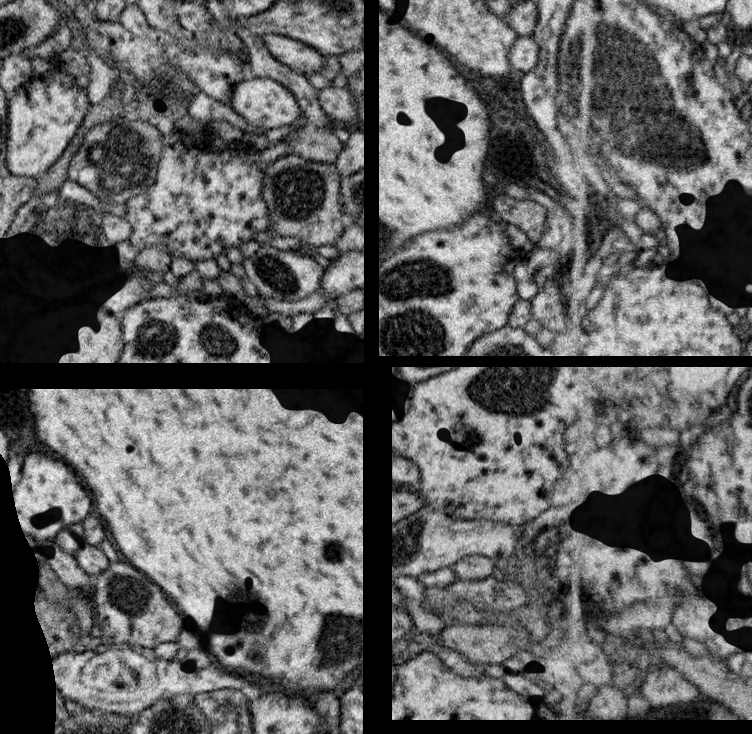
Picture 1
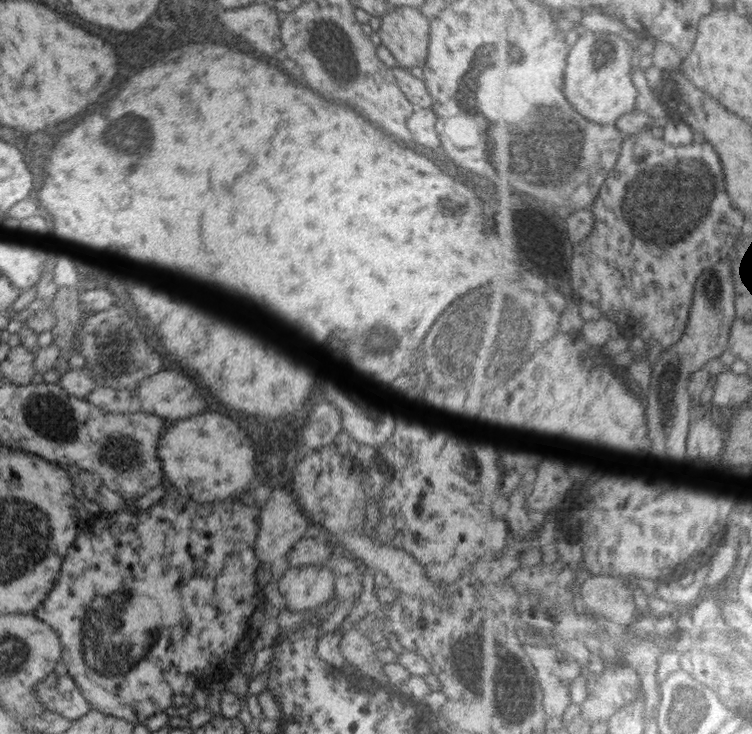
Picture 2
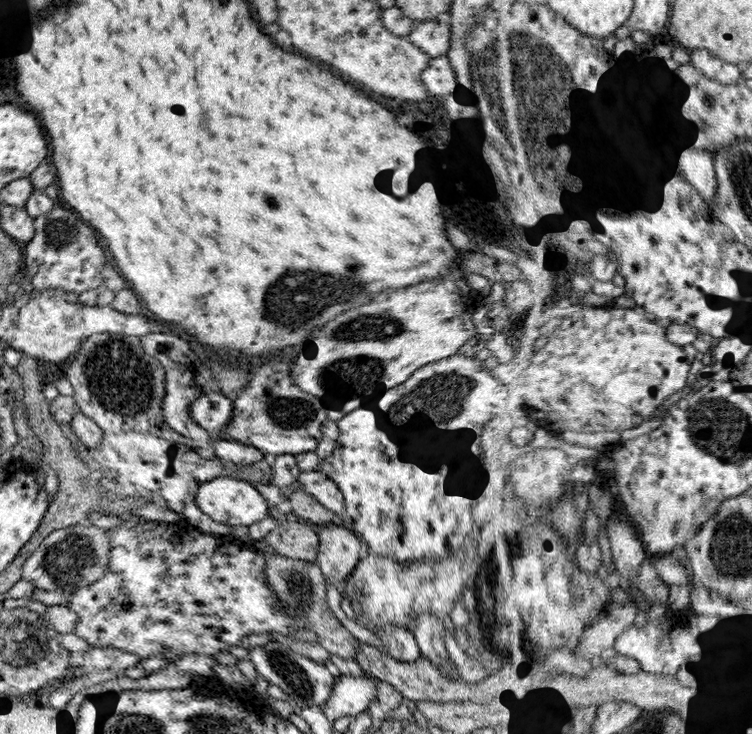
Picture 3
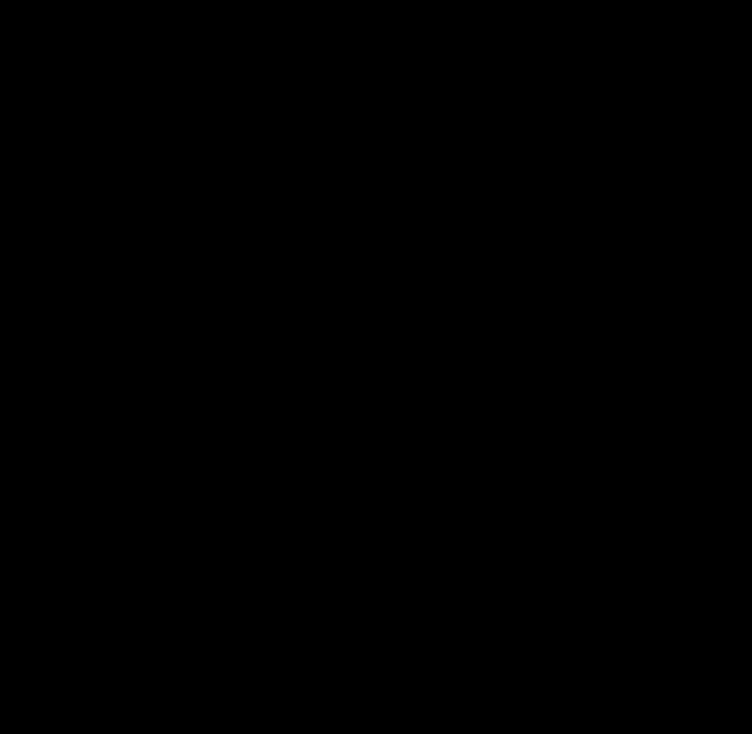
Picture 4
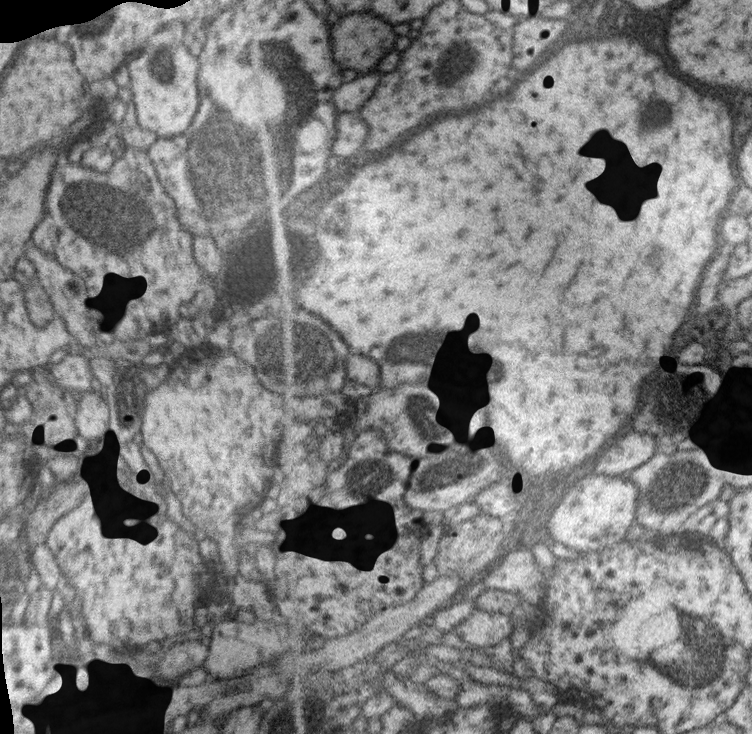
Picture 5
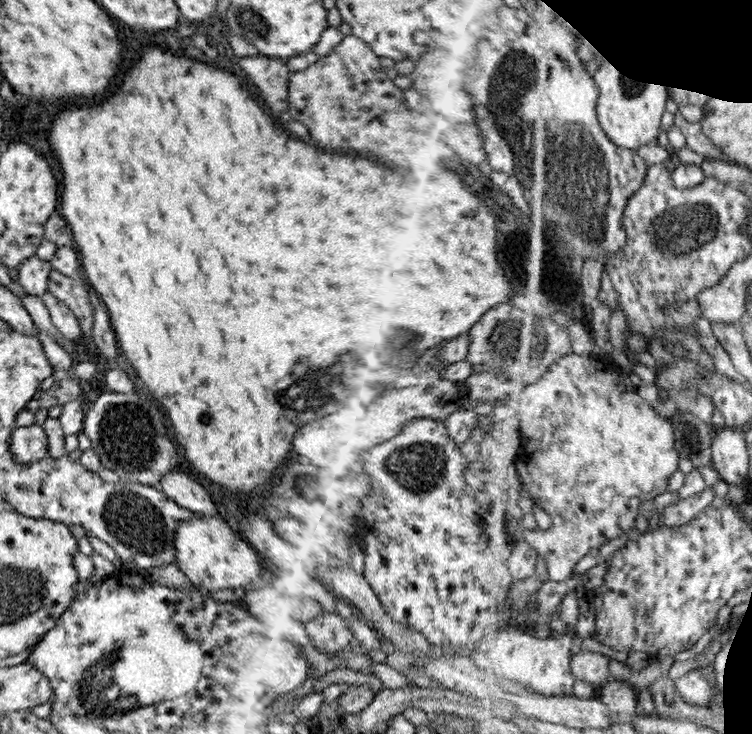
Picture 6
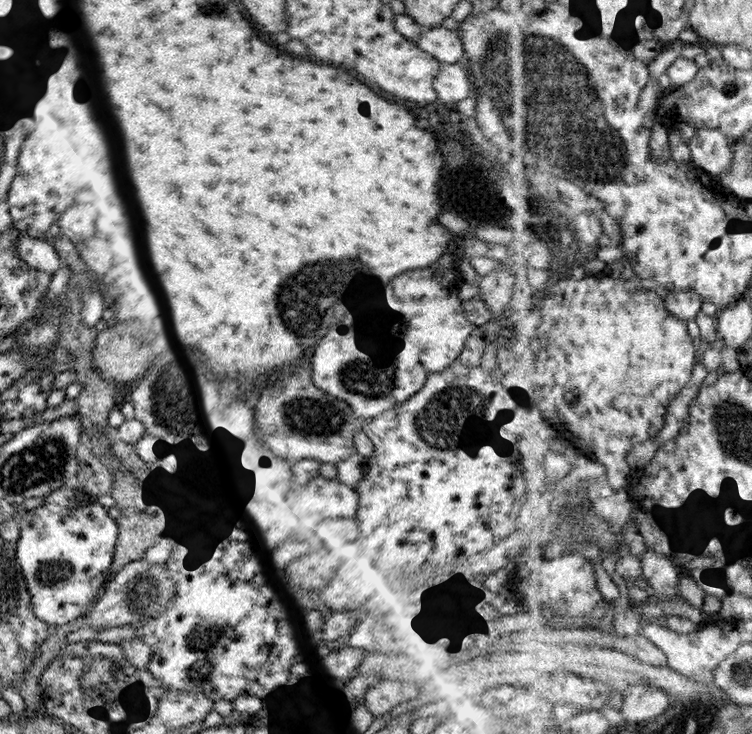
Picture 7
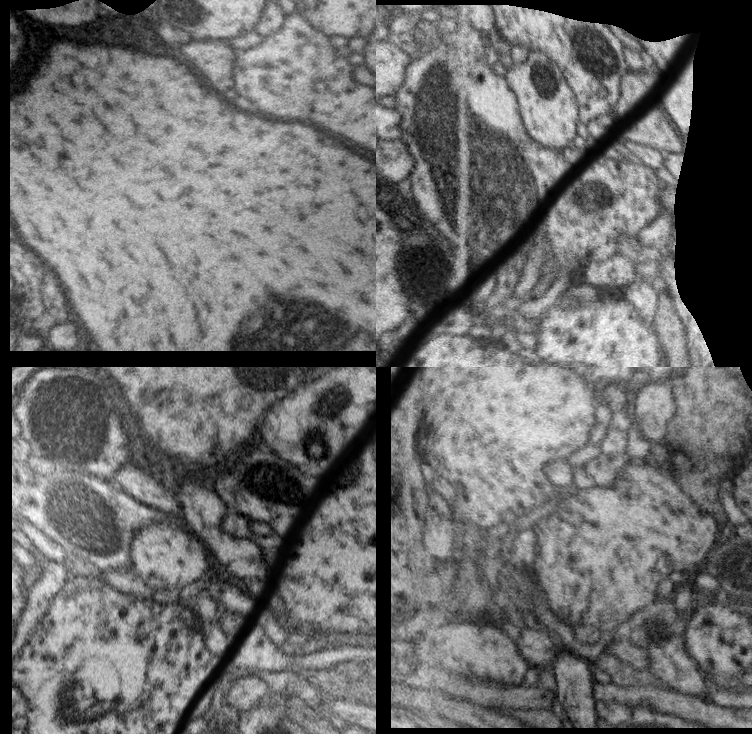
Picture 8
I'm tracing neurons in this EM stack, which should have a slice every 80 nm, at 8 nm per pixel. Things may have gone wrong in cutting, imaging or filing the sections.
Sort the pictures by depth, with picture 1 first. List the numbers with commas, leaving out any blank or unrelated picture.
1, 3, 7, 8, 6, 5, 2

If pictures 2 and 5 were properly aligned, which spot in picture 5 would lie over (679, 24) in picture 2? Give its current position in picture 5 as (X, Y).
(90, 52)

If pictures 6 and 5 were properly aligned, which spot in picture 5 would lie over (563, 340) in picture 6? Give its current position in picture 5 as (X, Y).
(246, 339)

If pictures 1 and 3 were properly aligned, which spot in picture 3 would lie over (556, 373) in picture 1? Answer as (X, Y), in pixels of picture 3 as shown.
(479, 388)

